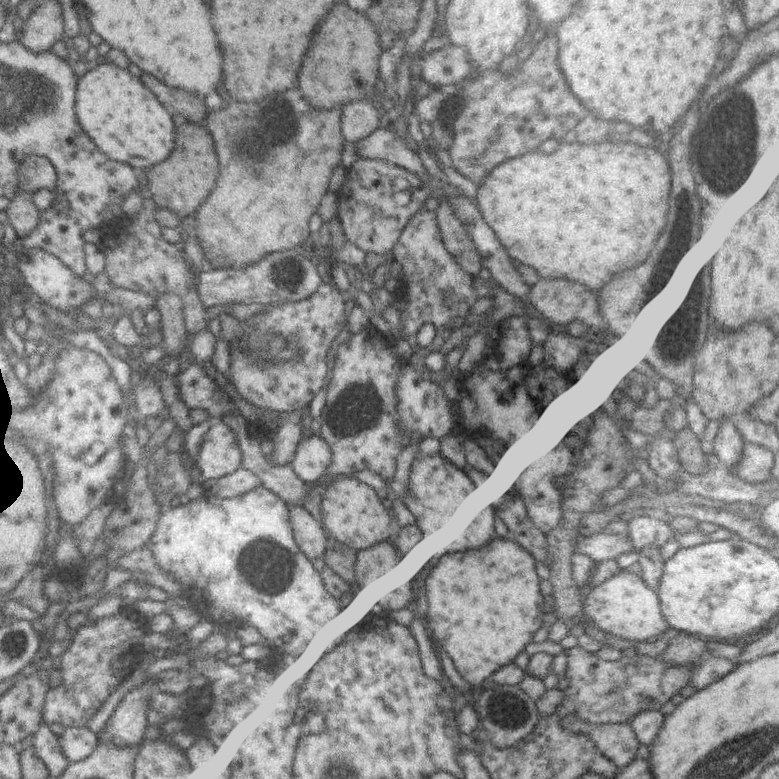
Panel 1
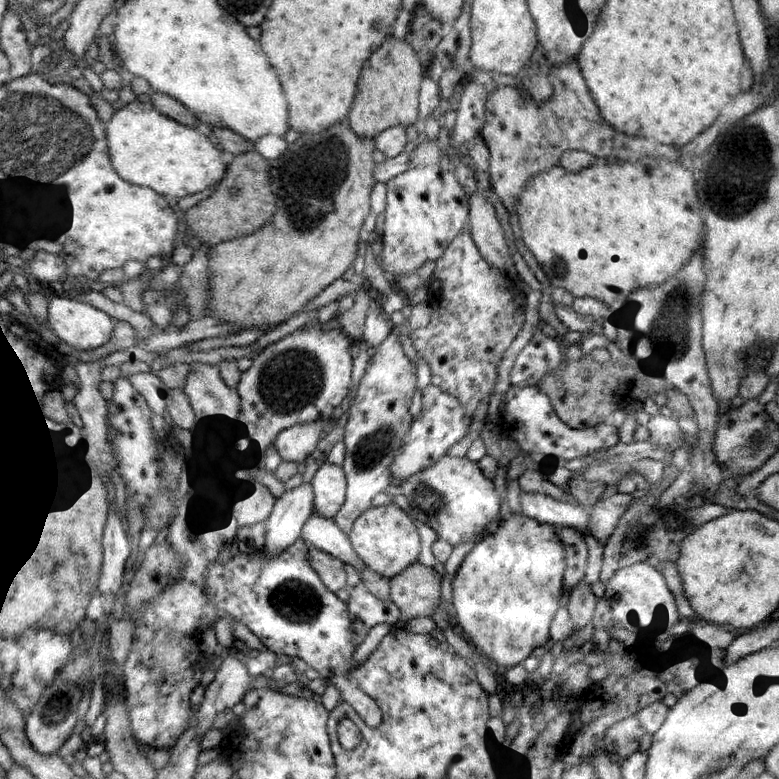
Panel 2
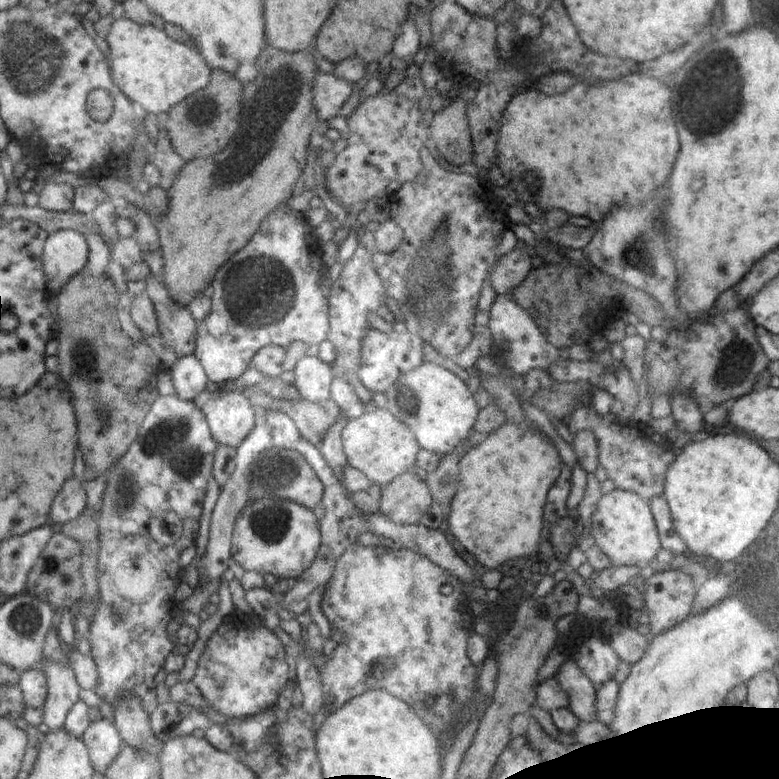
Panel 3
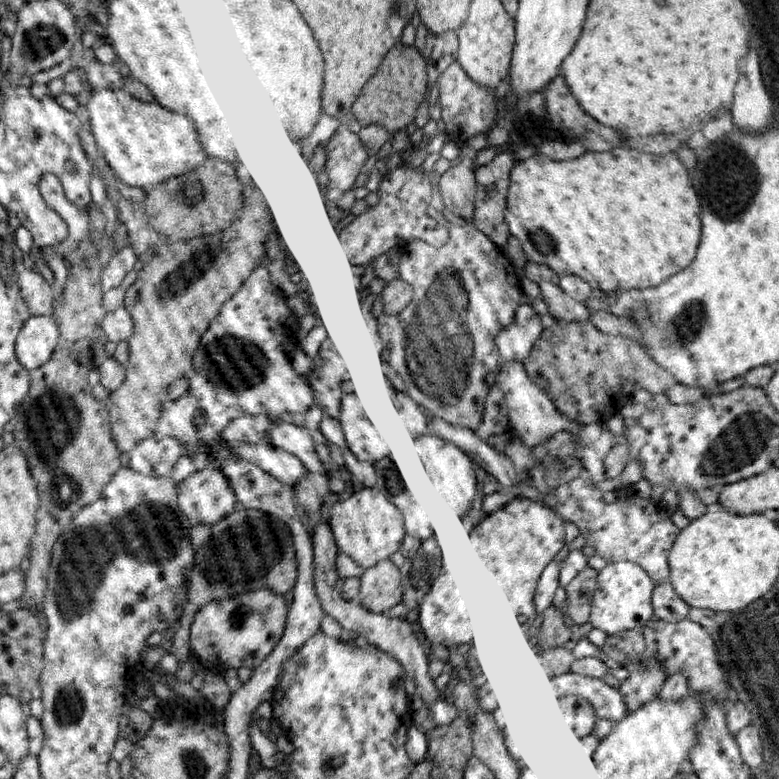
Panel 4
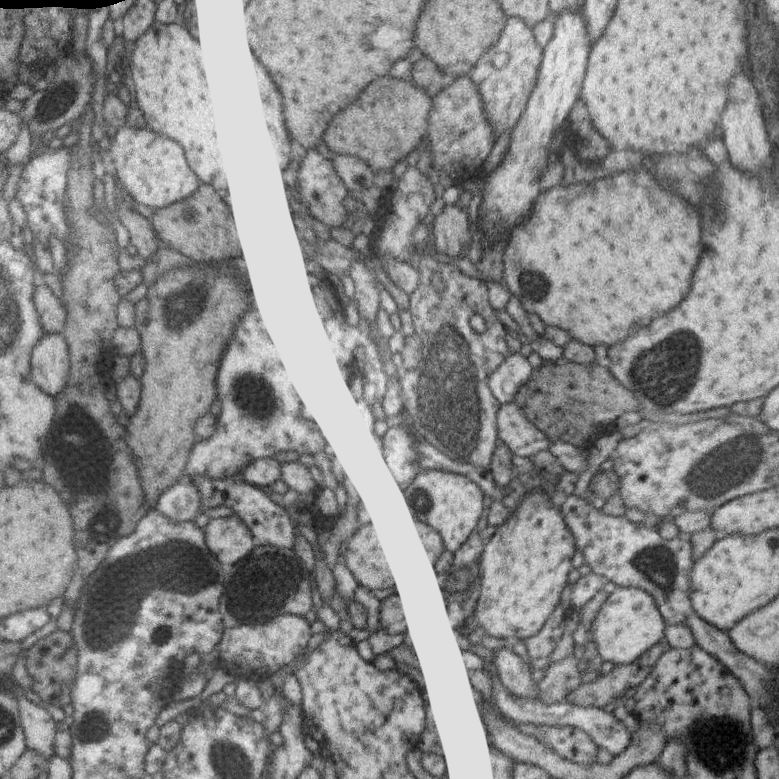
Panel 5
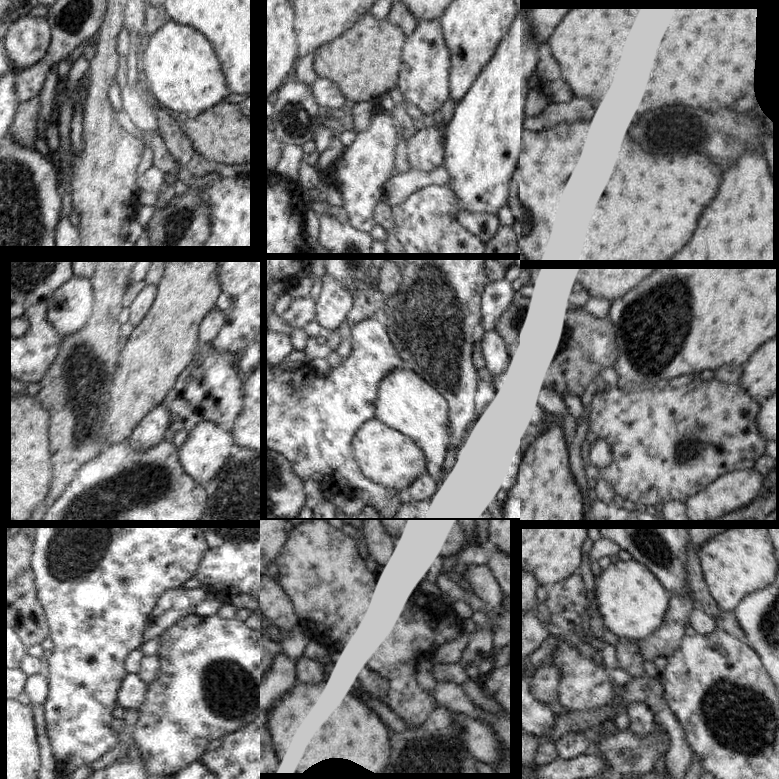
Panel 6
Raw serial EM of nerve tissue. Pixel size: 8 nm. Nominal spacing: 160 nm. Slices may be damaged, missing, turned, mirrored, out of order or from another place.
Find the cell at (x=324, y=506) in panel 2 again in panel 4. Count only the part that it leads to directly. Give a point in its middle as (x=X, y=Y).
(x=298, y=441)

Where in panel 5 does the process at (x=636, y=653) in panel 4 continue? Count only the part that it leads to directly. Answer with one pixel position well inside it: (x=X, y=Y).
(x=607, y=689)

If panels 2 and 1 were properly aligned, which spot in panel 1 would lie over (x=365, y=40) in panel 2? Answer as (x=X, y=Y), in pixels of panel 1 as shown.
(x=319, y=21)

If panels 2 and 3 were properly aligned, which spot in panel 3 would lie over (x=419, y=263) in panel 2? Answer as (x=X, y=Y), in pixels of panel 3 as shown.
(x=382, y=179)

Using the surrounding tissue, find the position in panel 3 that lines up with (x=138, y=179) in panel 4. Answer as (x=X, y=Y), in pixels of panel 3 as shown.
(x=156, y=104)

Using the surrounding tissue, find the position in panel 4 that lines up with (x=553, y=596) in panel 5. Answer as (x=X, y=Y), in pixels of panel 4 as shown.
(x=542, y=573)

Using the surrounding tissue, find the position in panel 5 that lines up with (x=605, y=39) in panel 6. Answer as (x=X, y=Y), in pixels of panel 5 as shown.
(x=628, y=84)

